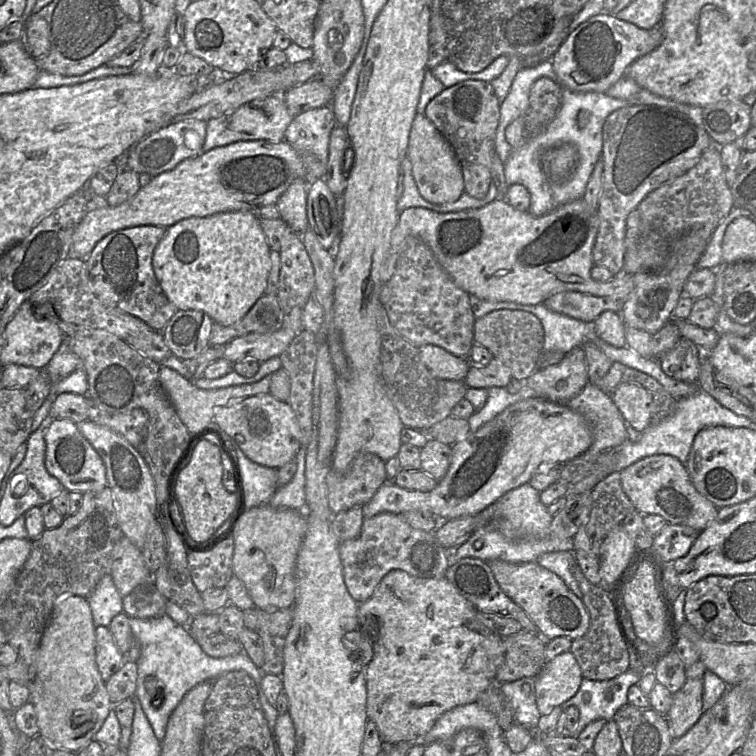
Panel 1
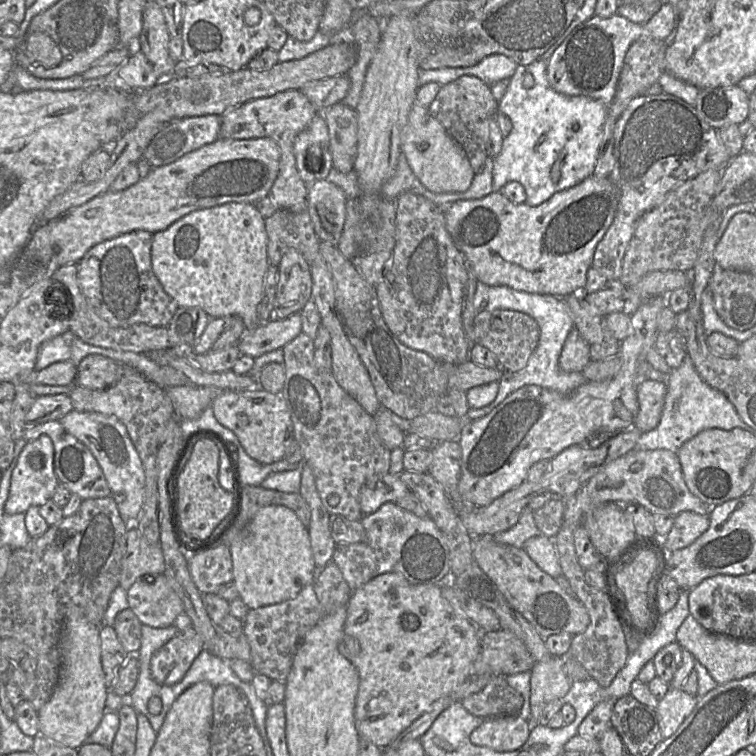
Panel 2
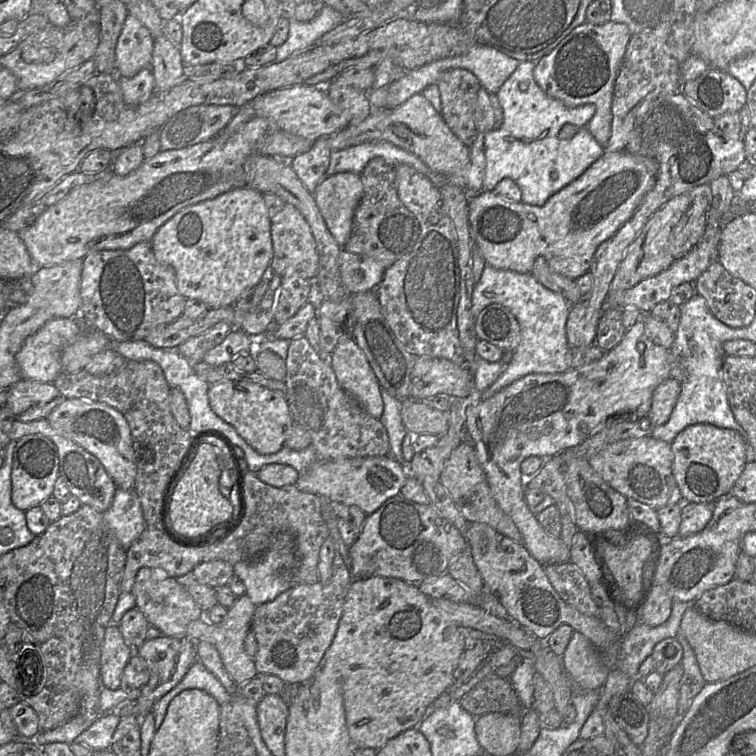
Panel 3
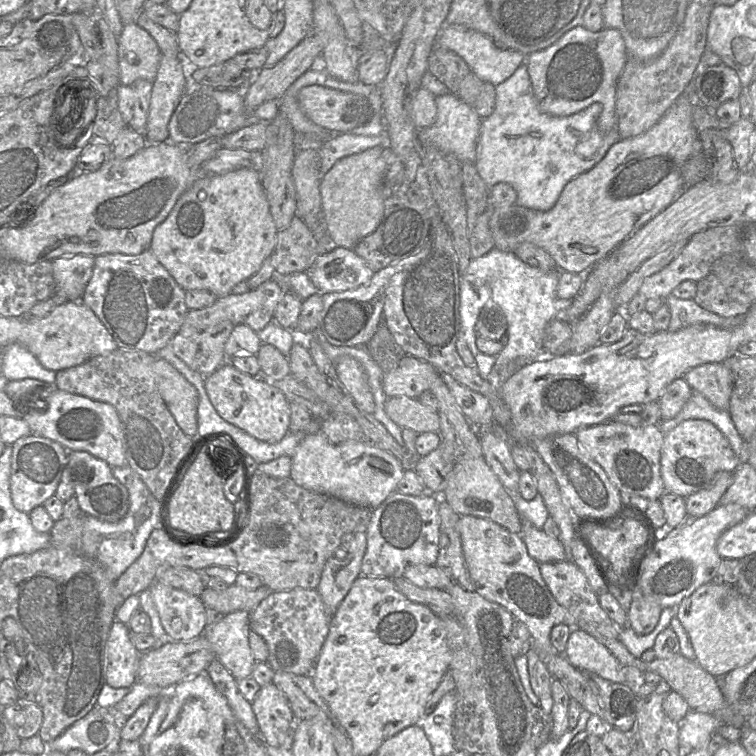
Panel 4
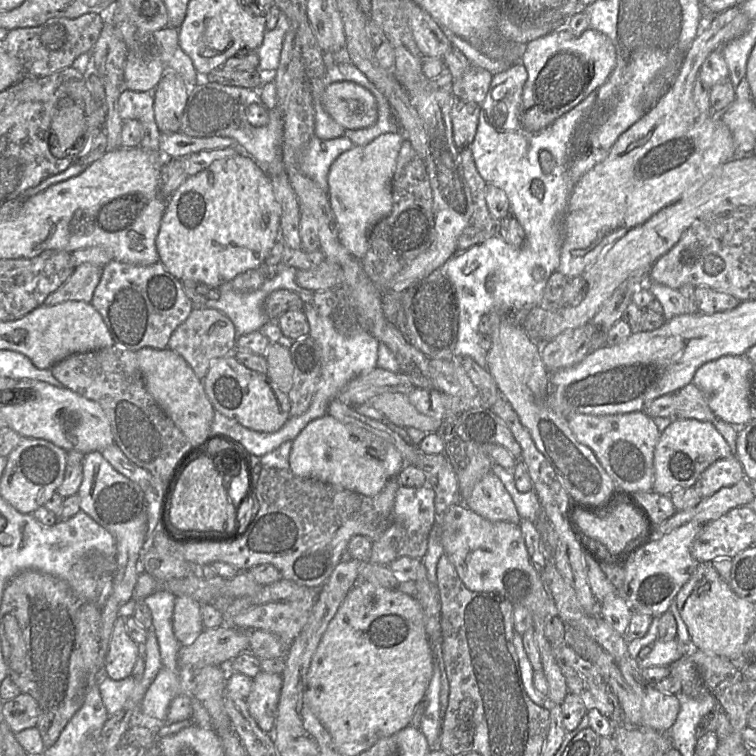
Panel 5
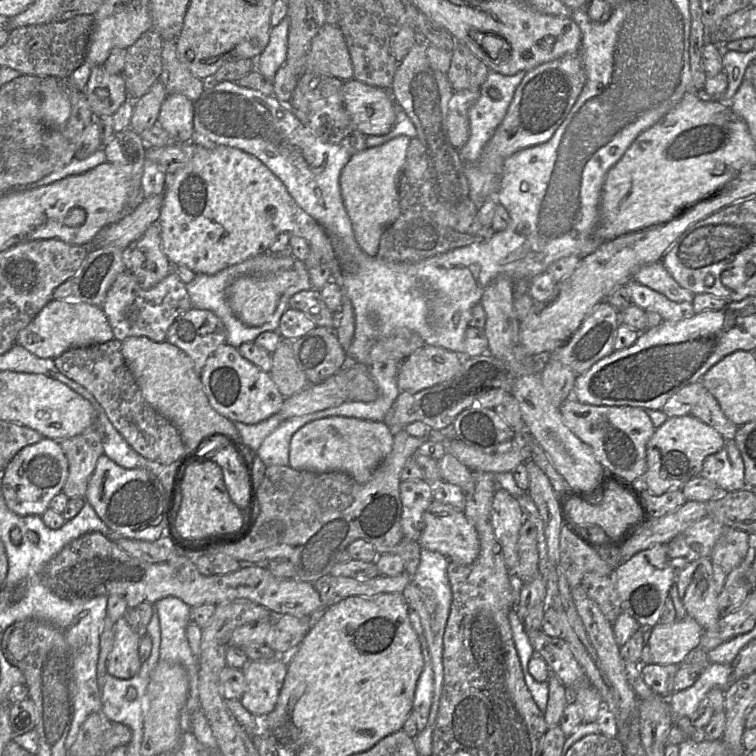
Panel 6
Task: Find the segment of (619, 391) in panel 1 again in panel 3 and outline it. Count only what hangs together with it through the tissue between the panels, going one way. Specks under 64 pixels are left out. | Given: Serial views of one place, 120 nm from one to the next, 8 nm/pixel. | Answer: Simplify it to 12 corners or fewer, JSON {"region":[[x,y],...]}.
{"region":[[663,380],[654,390],[647,417],[665,424],[681,392],[681,383]]}

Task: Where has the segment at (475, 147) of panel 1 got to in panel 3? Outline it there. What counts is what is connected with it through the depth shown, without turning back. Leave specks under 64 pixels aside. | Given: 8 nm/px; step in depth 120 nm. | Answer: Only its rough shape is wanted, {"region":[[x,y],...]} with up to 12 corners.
{"region":[[455,68],[437,84],[442,118],[470,147],[481,83]]}

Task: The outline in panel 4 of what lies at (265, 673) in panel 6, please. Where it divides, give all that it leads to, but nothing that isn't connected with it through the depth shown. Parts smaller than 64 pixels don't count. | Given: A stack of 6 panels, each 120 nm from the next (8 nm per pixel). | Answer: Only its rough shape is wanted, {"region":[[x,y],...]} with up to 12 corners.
{"region":[[272,682],[251,705],[263,741],[286,747],[296,719]]}

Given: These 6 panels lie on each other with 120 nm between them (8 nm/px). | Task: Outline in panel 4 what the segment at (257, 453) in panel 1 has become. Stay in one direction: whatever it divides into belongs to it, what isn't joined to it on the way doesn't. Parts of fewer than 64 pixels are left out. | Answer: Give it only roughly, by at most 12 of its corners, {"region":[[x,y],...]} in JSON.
{"region":[[230,362],[205,377],[225,421],[267,443],[289,432],[290,403]]}

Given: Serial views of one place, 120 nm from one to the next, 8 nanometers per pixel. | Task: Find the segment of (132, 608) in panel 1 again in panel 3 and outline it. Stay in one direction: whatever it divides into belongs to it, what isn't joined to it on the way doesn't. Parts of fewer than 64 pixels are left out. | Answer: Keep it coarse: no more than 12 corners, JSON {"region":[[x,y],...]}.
{"region":[[139,569],[135,608],[164,636],[186,637],[205,613],[182,581]]}

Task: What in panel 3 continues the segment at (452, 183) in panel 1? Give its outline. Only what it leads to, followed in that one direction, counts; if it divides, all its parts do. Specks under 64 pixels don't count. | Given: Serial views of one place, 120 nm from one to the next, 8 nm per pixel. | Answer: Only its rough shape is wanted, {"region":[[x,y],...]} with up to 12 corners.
{"region":[[422,93],[326,136],[332,150],[388,141],[432,171],[469,163],[469,147]]}

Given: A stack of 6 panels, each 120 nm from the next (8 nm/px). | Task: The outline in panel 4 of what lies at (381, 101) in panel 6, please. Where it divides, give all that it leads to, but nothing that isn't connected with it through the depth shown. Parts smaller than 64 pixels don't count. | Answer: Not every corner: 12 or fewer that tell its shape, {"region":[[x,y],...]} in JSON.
{"region":[[304,87],[307,118],[348,133],[373,117],[367,97]]}

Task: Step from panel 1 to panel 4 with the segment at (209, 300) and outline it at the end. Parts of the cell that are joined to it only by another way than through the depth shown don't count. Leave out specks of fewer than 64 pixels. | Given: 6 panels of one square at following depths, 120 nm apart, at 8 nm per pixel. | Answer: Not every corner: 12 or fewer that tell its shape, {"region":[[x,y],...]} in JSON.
{"region":[[260,174],[196,177],[150,249],[221,298],[277,233]]}

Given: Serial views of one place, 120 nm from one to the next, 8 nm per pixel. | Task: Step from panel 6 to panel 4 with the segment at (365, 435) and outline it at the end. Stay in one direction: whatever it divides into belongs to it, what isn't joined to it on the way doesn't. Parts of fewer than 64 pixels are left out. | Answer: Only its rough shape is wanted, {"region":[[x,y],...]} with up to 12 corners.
{"region":[[319,430],[292,457],[308,490],[375,509],[405,471],[390,452]]}

